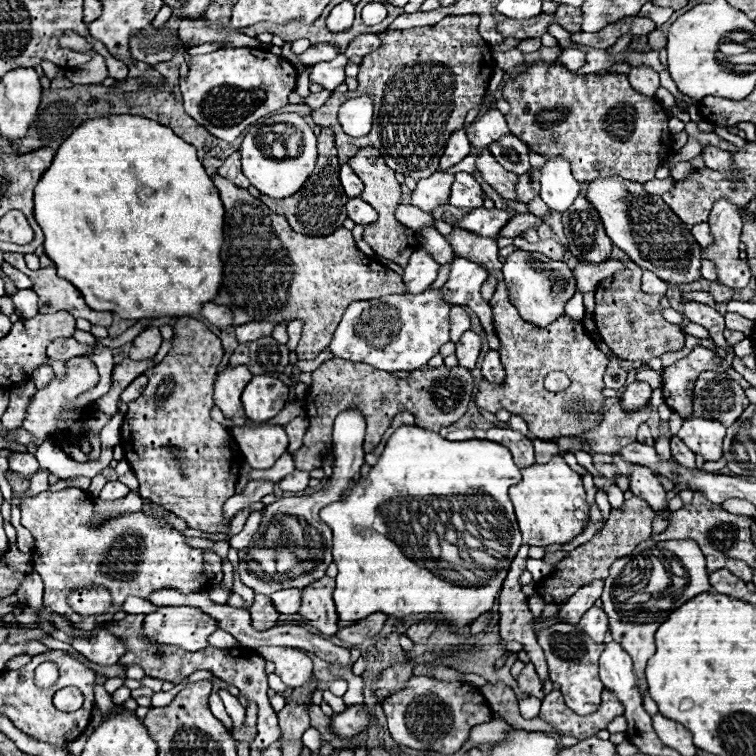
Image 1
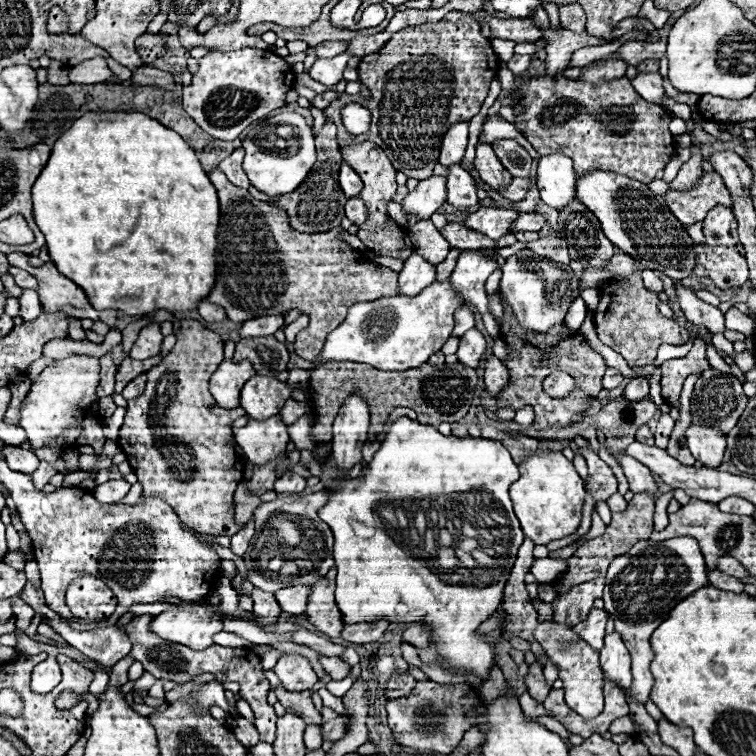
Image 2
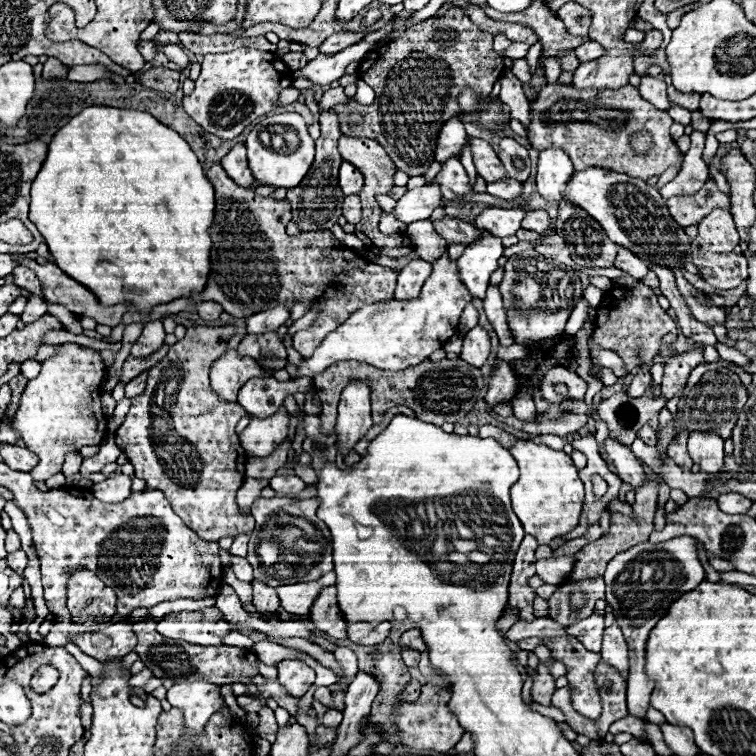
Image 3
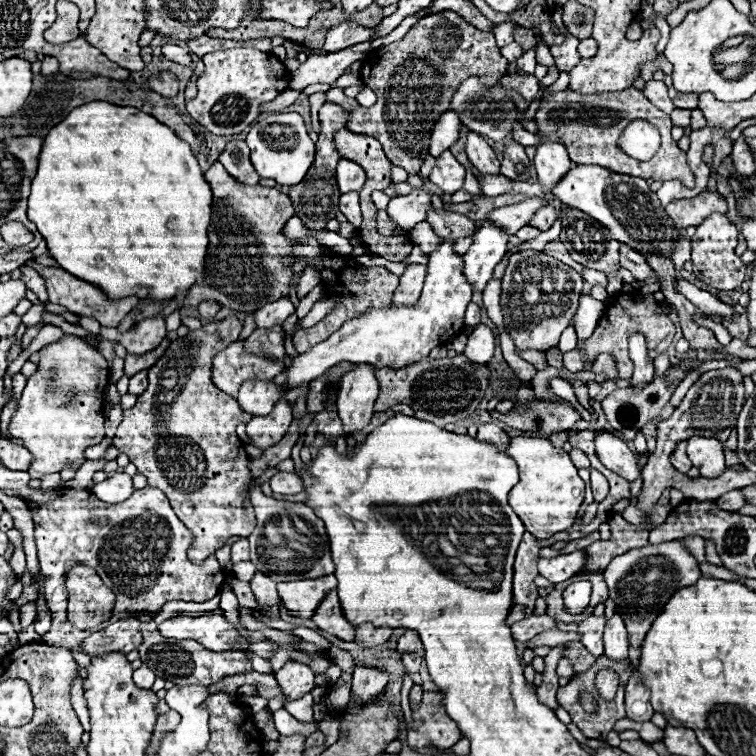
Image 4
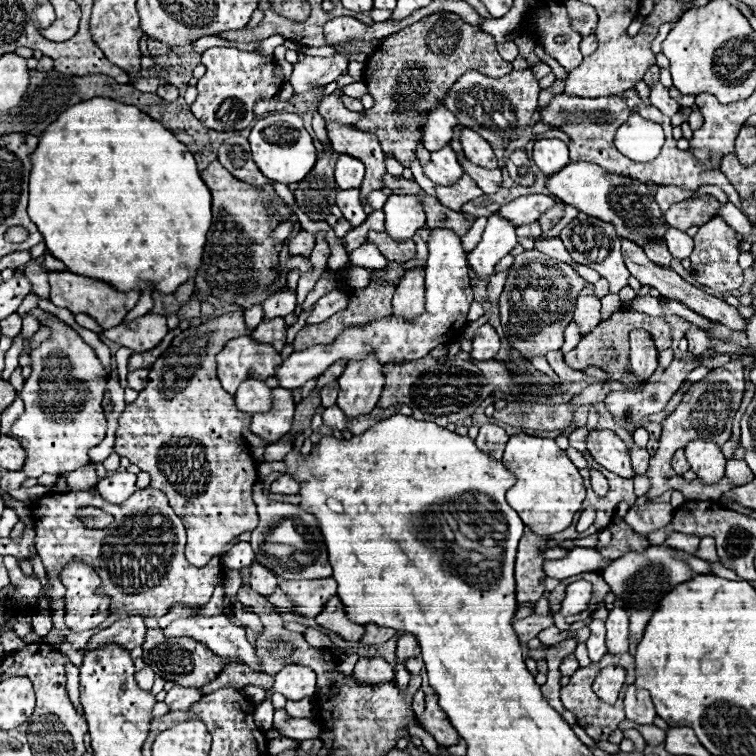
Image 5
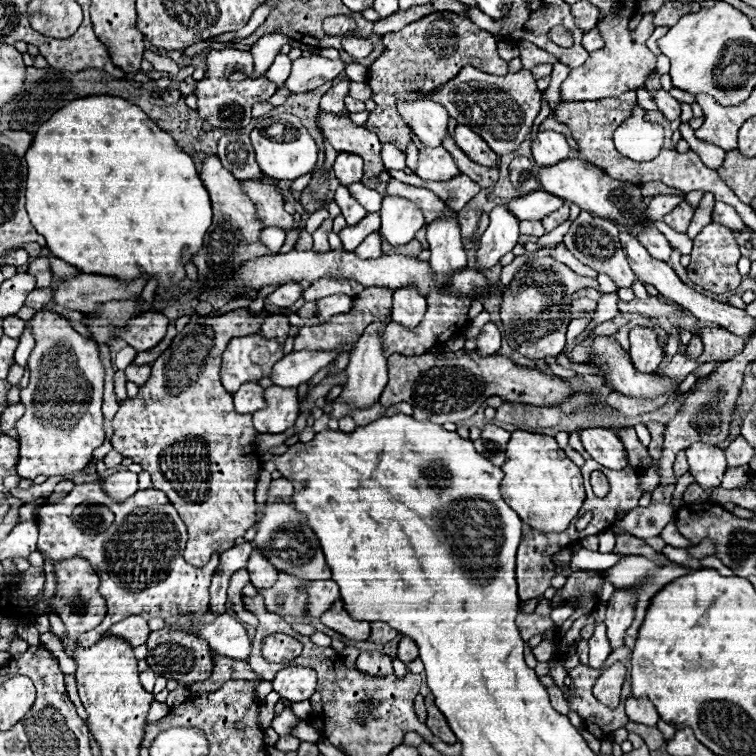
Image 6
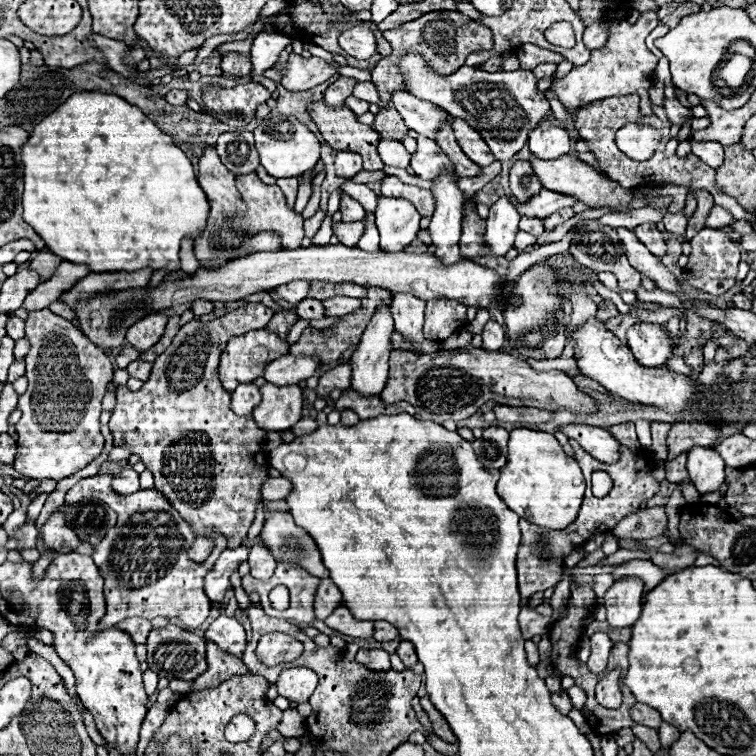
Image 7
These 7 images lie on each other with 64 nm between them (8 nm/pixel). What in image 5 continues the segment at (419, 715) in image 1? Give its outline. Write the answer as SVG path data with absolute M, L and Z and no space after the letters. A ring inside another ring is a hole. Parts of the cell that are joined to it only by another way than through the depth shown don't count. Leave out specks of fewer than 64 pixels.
M428 694L428 696L426 696L426 710L424 710L424 714L418 718L418 724L420 724L426 732L430 732L440 746L454 746L454 744L458 744L458 740L460 740L458 734L456 734L456 730L452 728L450 720L446 718L446 714L440 710L436 694Z

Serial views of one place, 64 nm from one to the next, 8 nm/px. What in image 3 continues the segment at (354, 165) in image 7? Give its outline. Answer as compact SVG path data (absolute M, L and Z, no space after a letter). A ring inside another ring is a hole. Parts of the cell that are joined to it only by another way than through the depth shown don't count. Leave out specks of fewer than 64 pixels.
M346 160L340 166L338 180L340 180L340 188L342 188L344 194L358 194L362 190L362 186L364 186L362 172L356 166L352 166L350 162L346 162Z

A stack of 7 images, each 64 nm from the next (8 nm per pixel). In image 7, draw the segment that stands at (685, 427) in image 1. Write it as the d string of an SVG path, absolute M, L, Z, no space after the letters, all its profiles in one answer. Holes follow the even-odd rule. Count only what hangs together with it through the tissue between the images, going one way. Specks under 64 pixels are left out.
M694 446L688 452L688 474L700 494L716 492L724 484L724 460L714 448Z

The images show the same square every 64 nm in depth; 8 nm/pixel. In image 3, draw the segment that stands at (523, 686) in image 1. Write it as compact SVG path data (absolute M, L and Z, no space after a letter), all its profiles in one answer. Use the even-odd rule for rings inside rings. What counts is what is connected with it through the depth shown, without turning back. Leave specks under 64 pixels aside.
M540 664L538 670L534 670L534 686L532 686L532 700L542 706L552 706L552 694L556 690L556 680L550 674L548 664Z

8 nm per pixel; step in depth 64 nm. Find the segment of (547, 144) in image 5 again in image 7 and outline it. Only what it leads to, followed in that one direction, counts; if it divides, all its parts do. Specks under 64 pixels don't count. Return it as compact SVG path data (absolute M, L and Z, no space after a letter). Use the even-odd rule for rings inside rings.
M542 120L530 132L528 146L534 156L550 160L550 158L570 152L570 138L568 138L568 132L556 124L552 124L552 120Z

